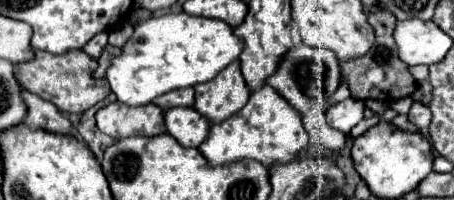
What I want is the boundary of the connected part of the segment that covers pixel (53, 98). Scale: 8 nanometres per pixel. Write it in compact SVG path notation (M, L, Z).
M32 50L34 58L28 62L16 64L16 78L24 86L24 90L34 92L42 100L52 102L62 112L84 112L96 102L104 100L110 92L106 80L94 80L92 72L98 66L94 58L90 58L84 50L70 50L64 54L50 54L42 50Z

